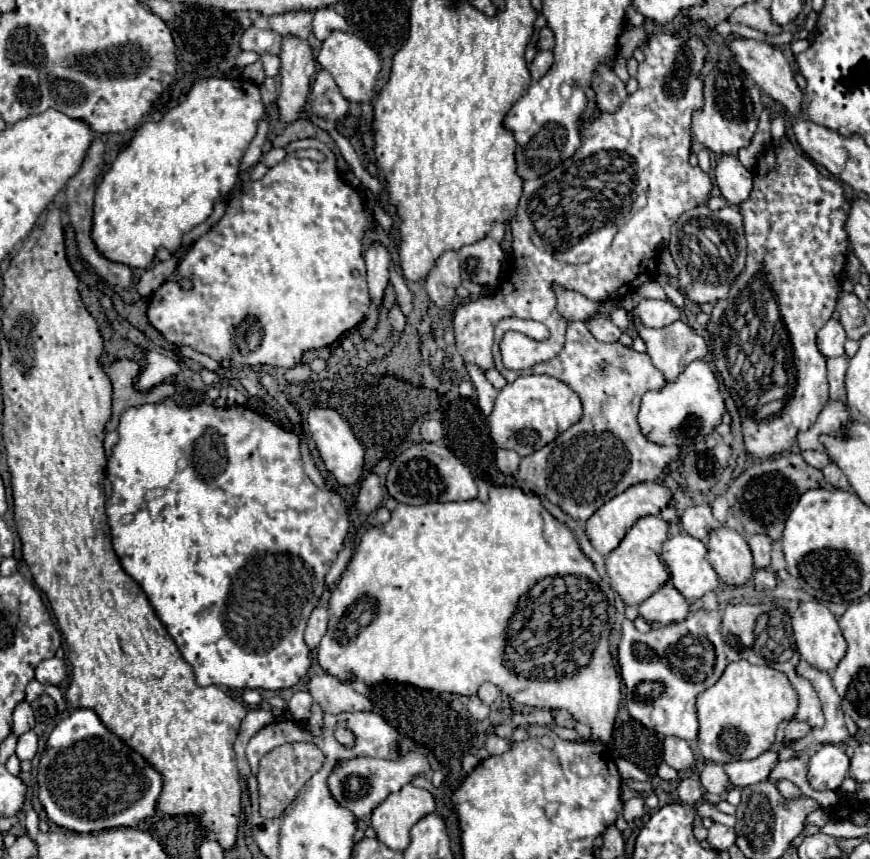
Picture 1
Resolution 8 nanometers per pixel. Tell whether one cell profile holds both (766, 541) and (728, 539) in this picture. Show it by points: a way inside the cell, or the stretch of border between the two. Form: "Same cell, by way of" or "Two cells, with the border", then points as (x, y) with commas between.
Two cells, with the border (746, 537), (748, 541), (748, 546), (752, 551), (754, 566), (756, 570)

